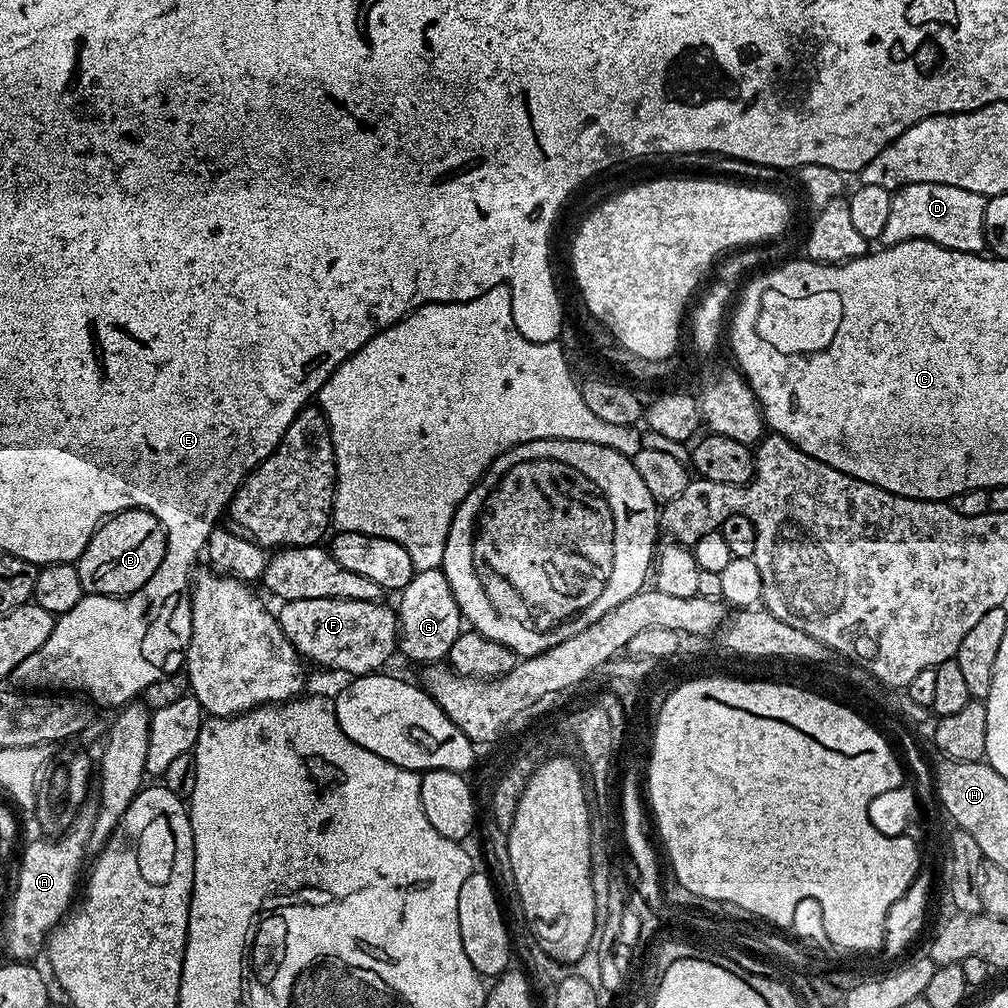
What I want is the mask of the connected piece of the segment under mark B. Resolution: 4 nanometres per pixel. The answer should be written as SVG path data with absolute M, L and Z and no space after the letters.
M141 508L115 512L97 528L86 550L75 561L85 593L94 596L129 596L161 571L168 555L168 529Z

